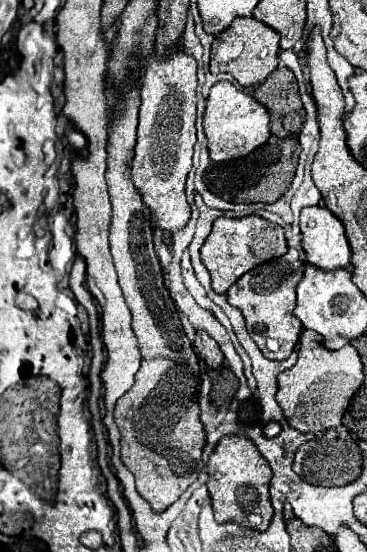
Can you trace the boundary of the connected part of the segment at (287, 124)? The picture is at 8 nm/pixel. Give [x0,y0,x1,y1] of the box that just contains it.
[253,68,305,138]

